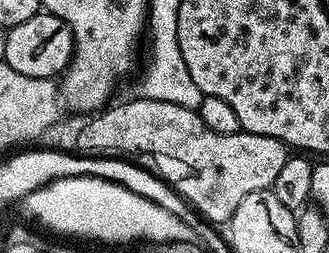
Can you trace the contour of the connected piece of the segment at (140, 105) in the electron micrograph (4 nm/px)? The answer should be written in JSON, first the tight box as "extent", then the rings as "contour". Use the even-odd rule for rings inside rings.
{"extent":[77,97,289,224],"contour":[[[134,97],[128,102],[116,101],[87,118],[77,149],[80,155],[119,158],[140,166],[163,179],[212,224],[230,223],[237,204],[249,192],[274,187],[277,172],[289,156],[289,147],[281,140],[246,132],[221,136],[221,132],[205,128],[198,112],[181,108],[181,104]]]}

